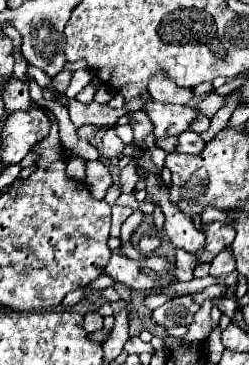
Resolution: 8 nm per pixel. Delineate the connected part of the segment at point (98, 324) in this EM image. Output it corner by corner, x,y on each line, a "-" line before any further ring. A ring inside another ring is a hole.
90,312
84,316
83,326
88,334
99,331
103,328
103,317
97,312

